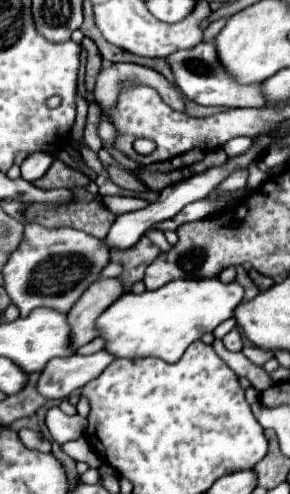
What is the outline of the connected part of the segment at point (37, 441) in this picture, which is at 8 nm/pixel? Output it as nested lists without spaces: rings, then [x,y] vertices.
[[[20,429],[20,431],[18,431],[18,437],[20,437],[20,441],[22,441],[28,449],[42,451],[42,453],[50,453],[50,441],[44,439],[38,431],[32,431],[32,429]]]

